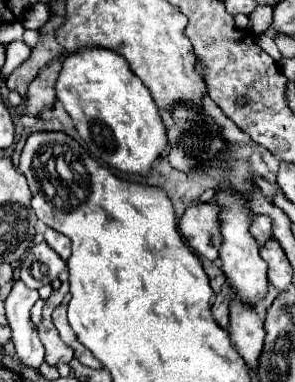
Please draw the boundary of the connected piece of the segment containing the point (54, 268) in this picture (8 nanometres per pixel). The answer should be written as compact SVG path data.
M43 241L33 245L29 255L23 259L21 281L31 289L39 289L57 279L63 269L65 261Z

